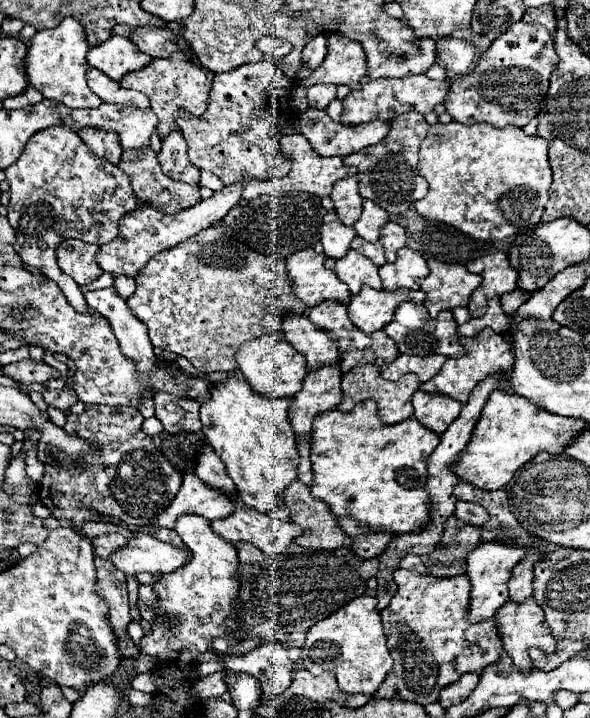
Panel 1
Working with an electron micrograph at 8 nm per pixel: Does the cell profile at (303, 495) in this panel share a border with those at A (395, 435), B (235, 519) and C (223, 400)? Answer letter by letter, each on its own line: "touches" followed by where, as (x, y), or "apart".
A: touches (323, 501)
B: touches (299, 526)
C: touches (285, 488)

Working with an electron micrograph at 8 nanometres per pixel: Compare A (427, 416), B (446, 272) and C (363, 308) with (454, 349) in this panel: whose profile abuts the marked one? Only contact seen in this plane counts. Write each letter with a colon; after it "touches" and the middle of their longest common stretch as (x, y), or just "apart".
A: apart
B: touches (437, 313)
C: touches (397, 307)

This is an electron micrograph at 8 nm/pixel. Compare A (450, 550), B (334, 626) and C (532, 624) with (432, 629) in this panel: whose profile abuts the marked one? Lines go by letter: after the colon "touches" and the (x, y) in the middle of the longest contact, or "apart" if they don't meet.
A: touches (445, 576)
B: touches (387, 648)
C: touches (499, 633)

